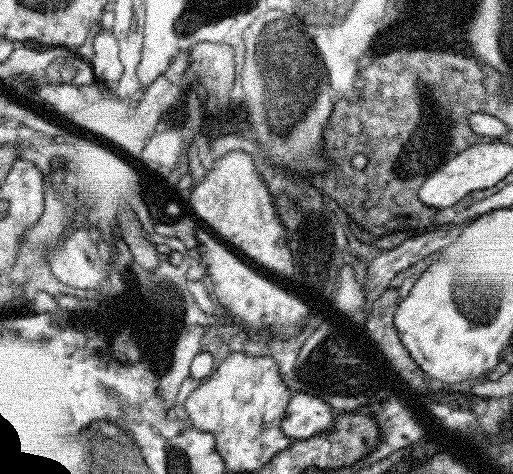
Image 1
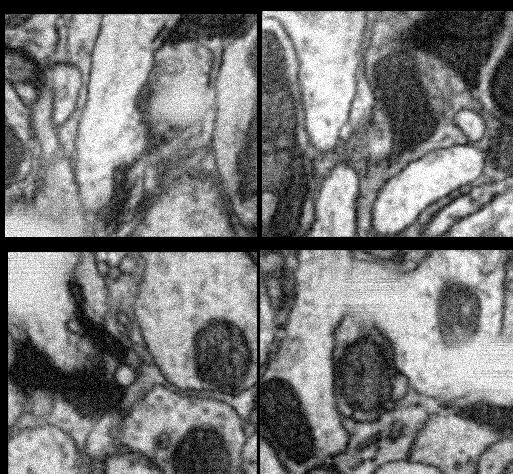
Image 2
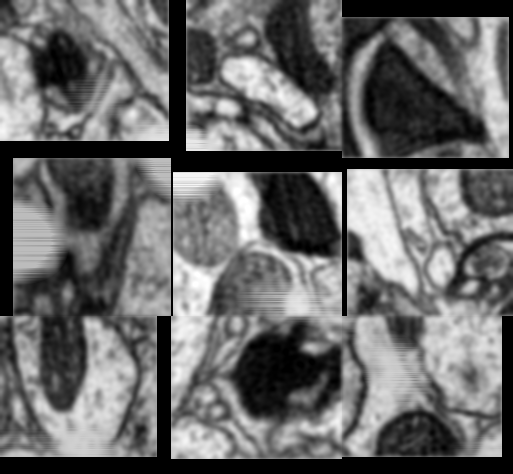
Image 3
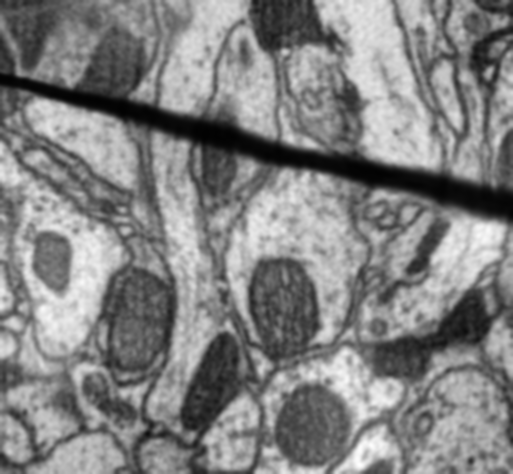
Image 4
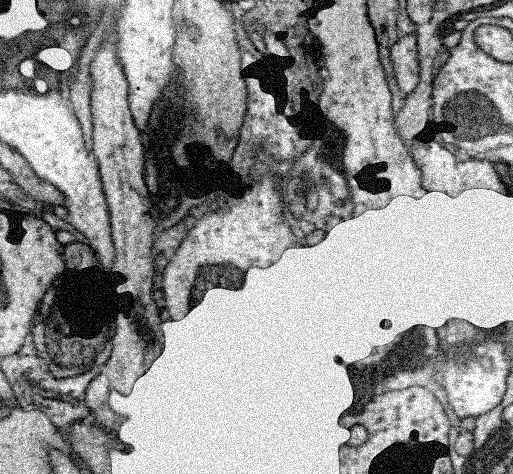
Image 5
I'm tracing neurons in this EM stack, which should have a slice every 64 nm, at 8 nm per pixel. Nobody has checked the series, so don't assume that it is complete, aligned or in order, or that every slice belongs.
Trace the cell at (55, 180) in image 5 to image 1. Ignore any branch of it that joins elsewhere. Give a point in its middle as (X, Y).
(480, 168)

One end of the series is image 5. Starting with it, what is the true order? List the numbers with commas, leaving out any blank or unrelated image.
5, 4, 2, 3, 1

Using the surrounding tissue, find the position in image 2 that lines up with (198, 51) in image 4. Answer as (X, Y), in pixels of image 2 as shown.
(323, 54)

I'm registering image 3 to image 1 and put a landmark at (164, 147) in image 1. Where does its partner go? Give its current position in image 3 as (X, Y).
(51, 3)

